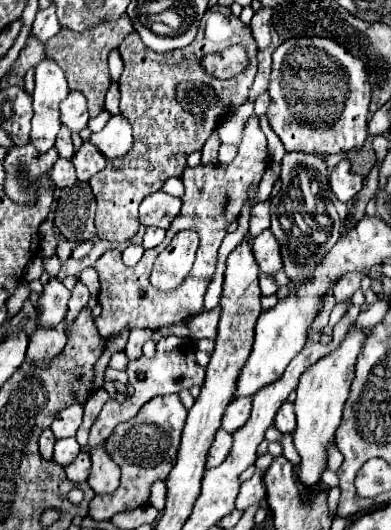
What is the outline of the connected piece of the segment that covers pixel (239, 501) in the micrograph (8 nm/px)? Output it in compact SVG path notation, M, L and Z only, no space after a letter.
M256 469L256 473L252 475L252 479L248 479L246 483L242 483L240 493L236 497L236 509L246 511L250 505L254 505L256 501L260 501L262 497L266 497L266 489L262 483L262 471Z

